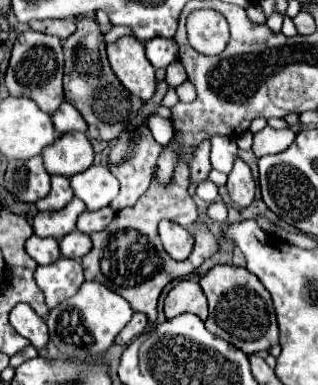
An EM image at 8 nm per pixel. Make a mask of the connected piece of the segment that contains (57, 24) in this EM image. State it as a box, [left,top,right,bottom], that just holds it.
[28,19,76,41]

